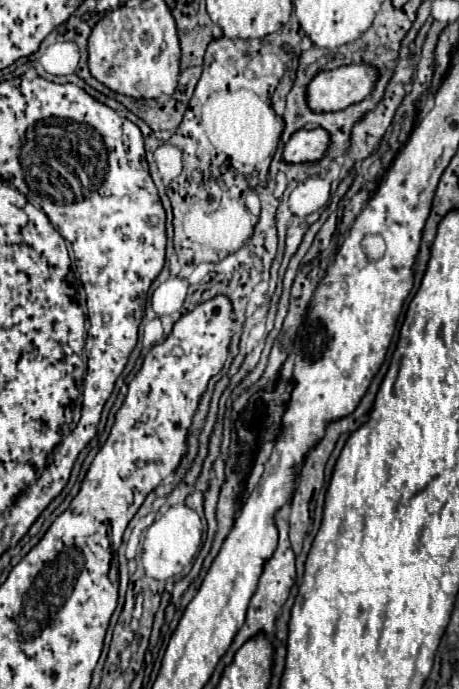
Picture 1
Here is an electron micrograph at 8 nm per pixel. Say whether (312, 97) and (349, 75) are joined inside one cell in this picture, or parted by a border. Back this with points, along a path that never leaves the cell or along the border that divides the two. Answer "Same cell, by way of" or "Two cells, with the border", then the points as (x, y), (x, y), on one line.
Same cell, by way of (328, 88)

